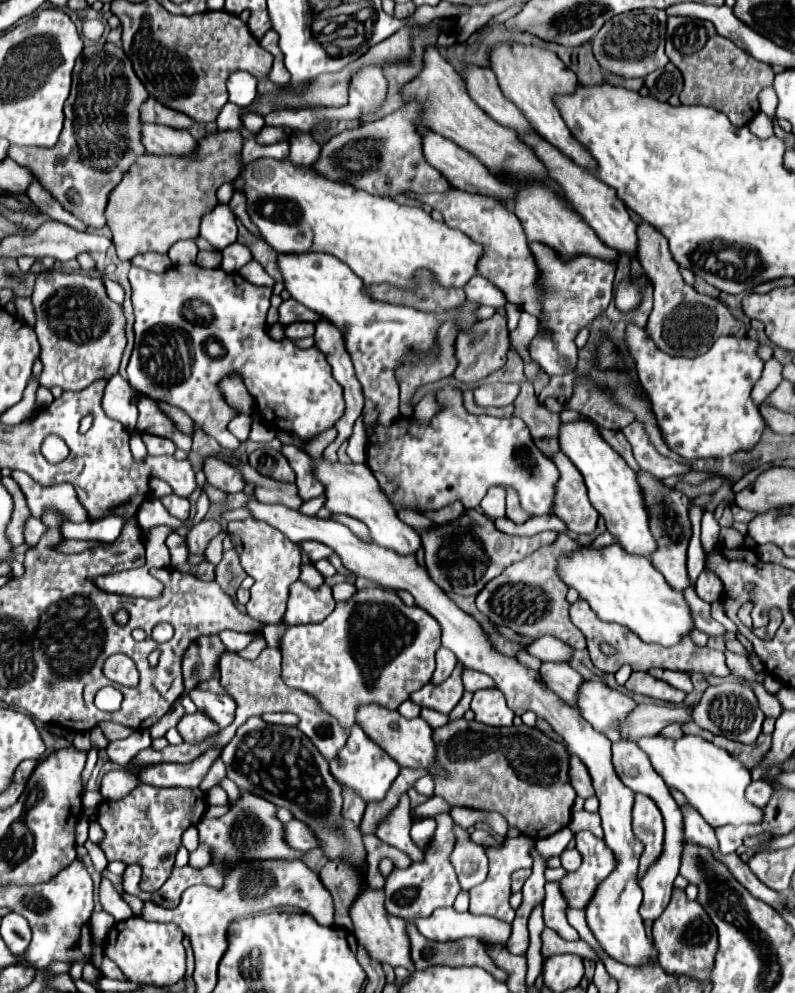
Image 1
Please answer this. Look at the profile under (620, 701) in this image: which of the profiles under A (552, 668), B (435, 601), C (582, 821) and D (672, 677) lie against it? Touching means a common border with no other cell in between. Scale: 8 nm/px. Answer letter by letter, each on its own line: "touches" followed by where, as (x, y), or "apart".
A: touches (577, 693)
B: touches (592, 725)
C: apart
D: apart

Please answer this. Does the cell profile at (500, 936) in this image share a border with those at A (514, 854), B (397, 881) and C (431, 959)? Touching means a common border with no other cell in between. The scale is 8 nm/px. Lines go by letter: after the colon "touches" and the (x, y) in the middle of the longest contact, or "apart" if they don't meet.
A: touches (491, 916)
B: touches (432, 912)
C: touches (443, 941)

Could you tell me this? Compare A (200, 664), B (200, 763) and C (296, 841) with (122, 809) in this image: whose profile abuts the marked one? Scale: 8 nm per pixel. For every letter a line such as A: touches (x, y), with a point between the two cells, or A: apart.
A: apart
B: touches (168, 786)
C: apart

